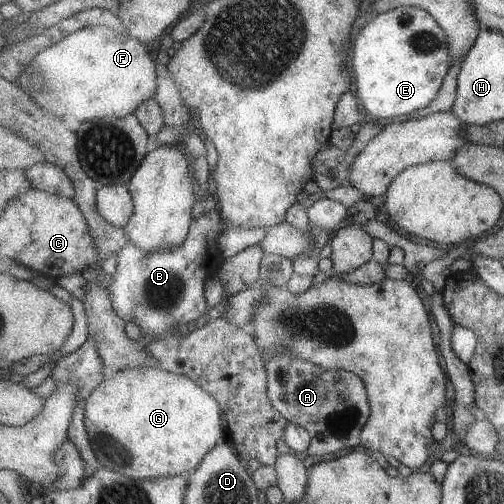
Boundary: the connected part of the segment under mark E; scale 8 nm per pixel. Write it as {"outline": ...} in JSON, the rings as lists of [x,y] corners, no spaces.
{"outline":[[[399,6],[379,13],[361,29],[349,65],[366,118],[388,123],[429,106],[452,62],[448,35],[433,14],[417,6]]]}

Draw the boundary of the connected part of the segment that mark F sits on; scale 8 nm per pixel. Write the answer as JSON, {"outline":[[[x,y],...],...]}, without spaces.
{"outline":[[[90,26],[78,30],[61,42],[42,50],[29,65],[41,78],[45,78],[47,86],[55,90],[53,96],[46,95],[45,92],[35,92],[32,97],[37,101],[38,106],[43,110],[53,110],[63,116],[75,116],[80,123],[83,123],[83,120],[85,122],[93,120],[93,118],[125,118],[127,115],[135,114],[137,108],[144,102],[156,98],[157,88],[159,88],[154,48],[128,33],[107,28],[107,26]]]}

